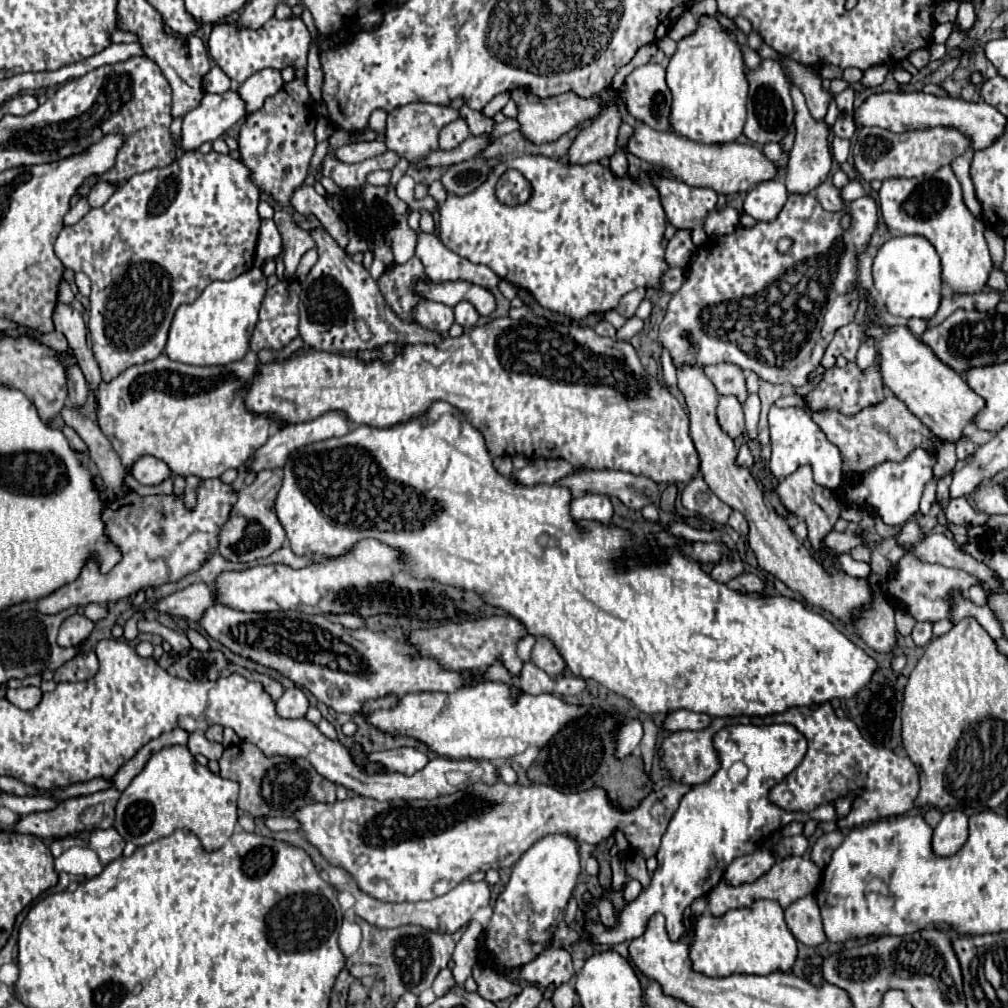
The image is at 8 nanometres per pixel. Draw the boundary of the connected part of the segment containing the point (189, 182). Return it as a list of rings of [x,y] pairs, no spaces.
[[[189,150],[189,152],[183,152],[181,158],[177,158],[173,164],[169,164],[165,168],[153,168],[153,170],[135,174],[103,206],[91,208],[77,224],[63,226],[63,230],[59,232],[59,236],[55,240],[55,254],[63,262],[65,268],[71,268],[75,272],[85,272],[91,280],[89,302],[93,302],[93,304],[91,304],[91,310],[89,310],[89,334],[91,334],[91,350],[93,350],[93,356],[95,356],[95,360],[101,368],[103,382],[111,382],[117,374],[121,374],[129,366],[135,366],[135,364],[149,362],[149,360],[157,358],[165,348],[167,332],[169,332],[173,314],[181,304],[195,302],[199,298],[199,294],[211,282],[237,278],[239,274],[253,268],[253,250],[255,250],[255,244],[257,244],[257,234],[259,234],[259,224],[261,224],[261,218],[257,214],[257,204],[259,204],[259,190],[257,190],[257,186],[253,186],[253,182],[249,178],[249,170],[239,160],[235,160],[227,154],[217,154],[217,152],[201,154],[199,150]]]

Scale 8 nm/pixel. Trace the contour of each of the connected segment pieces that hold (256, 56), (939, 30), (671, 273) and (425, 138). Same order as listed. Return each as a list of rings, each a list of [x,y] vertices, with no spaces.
[[[269,18],[261,28],[243,28],[237,20],[219,22],[213,26],[211,36],[207,40],[207,52],[213,58],[213,62],[235,82],[243,84],[249,76],[263,68],[277,68],[283,70],[287,66],[295,66],[297,74],[305,74],[307,68],[307,52],[311,44],[311,34],[301,18],[291,20],[279,20]]]
[[[945,22],[945,24],[937,24],[934,28],[932,37],[933,43],[935,44],[944,44],[949,38],[953,29],[953,24]]]
[[[669,268],[669,270],[661,278],[661,289],[665,292],[675,293],[685,282],[686,275],[684,270],[680,268]]]
[[[415,102],[415,104],[401,106],[397,110],[391,110],[389,116],[387,116],[387,126],[385,126],[385,144],[387,144],[387,150],[397,152],[401,158],[407,158],[411,164],[419,162],[427,154],[439,150],[439,144],[437,144],[439,130],[445,124],[453,122],[455,118],[459,118],[457,110],[447,108],[447,106],[437,106],[437,104]]]

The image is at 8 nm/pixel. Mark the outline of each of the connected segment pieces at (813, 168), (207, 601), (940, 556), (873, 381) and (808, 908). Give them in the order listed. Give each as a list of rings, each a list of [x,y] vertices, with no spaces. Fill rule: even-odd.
[[[785,70],[785,76],[787,76],[787,82],[789,82],[789,86],[791,86],[791,98],[793,98],[793,108],[795,108],[795,128],[797,128],[795,146],[793,146],[791,154],[789,154],[785,186],[787,186],[787,190],[789,190],[791,194],[795,194],[795,192],[799,192],[799,194],[807,194],[807,192],[813,192],[813,190],[815,190],[815,188],[827,178],[827,174],[831,172],[831,152],[829,152],[829,134],[831,134],[831,132],[829,132],[829,128],[827,128],[825,122],[817,122],[817,120],[811,118],[811,114],[809,114],[805,102],[803,102],[803,92],[793,84],[793,80],[791,80],[791,76],[787,74],[787,70]]]
[[[191,584],[155,604],[155,608],[173,618],[187,618],[189,622],[197,622],[207,608],[217,604],[217,592],[211,584]]]
[[[929,534],[925,542],[921,542],[921,546],[909,546],[909,550],[913,556],[917,556],[923,562],[961,568],[969,574],[977,574],[977,578],[985,578],[985,582],[989,582],[993,590],[1003,590],[1001,584],[993,578],[993,572],[983,562],[977,562],[973,556],[959,552],[955,548],[955,542],[945,534]]]
[[[847,362],[845,368],[827,368],[823,372],[823,378],[819,384],[805,396],[805,404],[813,412],[823,412],[823,410],[839,410],[841,414],[857,414],[867,406],[875,406],[883,402],[885,398],[885,386],[881,380],[879,364],[871,364],[869,368],[861,370],[855,362]]]
[[[807,894],[805,898],[797,900],[785,910],[785,922],[791,930],[791,934],[805,944],[823,944],[825,932],[821,924],[819,906],[813,894]]]

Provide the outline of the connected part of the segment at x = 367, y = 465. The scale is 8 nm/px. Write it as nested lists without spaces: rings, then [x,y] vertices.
[[[435,402],[429,408],[427,418],[421,416],[391,428],[355,426],[349,434],[341,438],[329,438],[313,446],[303,446],[301,450],[289,456],[283,472],[285,478],[281,492],[275,500],[275,510],[289,536],[291,550],[295,554],[299,556],[313,554],[319,558],[327,558],[327,556],[345,554],[345,550],[349,550],[349,546],[355,546],[361,538],[377,538],[401,550],[407,556],[413,576],[433,578],[441,584],[453,584],[483,594],[489,606],[503,608],[511,616],[521,620],[529,634],[547,636],[557,646],[559,654],[563,656],[565,664],[575,676],[585,680],[591,678],[603,684],[611,692],[617,692],[627,700],[631,700],[641,712],[649,716],[667,714],[671,710],[681,710],[681,708],[691,712],[703,712],[709,716],[771,716],[785,712],[793,706],[813,706],[813,704],[829,702],[833,698],[849,700],[871,682],[871,676],[877,670],[877,662],[871,656],[867,656],[859,646],[855,646],[827,618],[823,618],[817,612],[813,614],[799,600],[787,596],[741,594],[737,590],[731,590],[725,584],[713,582],[713,578],[709,578],[709,574],[701,570],[701,564],[683,558],[679,552],[671,554],[669,564],[651,566],[649,548],[643,544],[643,540],[629,536],[627,530],[615,526],[603,526],[595,522],[575,524],[569,514],[569,504],[571,504],[569,490],[551,484],[537,484],[533,488],[523,488],[517,486],[511,478],[499,476],[493,468],[489,452],[485,450],[485,440],[481,438],[481,432],[469,426],[469,422],[465,422],[465,416],[459,410],[451,408],[447,402]]]

